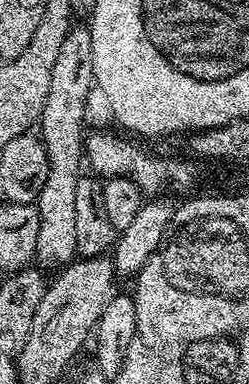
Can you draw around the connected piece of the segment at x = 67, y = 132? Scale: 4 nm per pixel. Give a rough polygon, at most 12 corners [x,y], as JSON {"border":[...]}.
{"border":[[71,27],[52,66],[40,139],[34,264],[76,259],[77,168],[95,88],[92,34]]}

